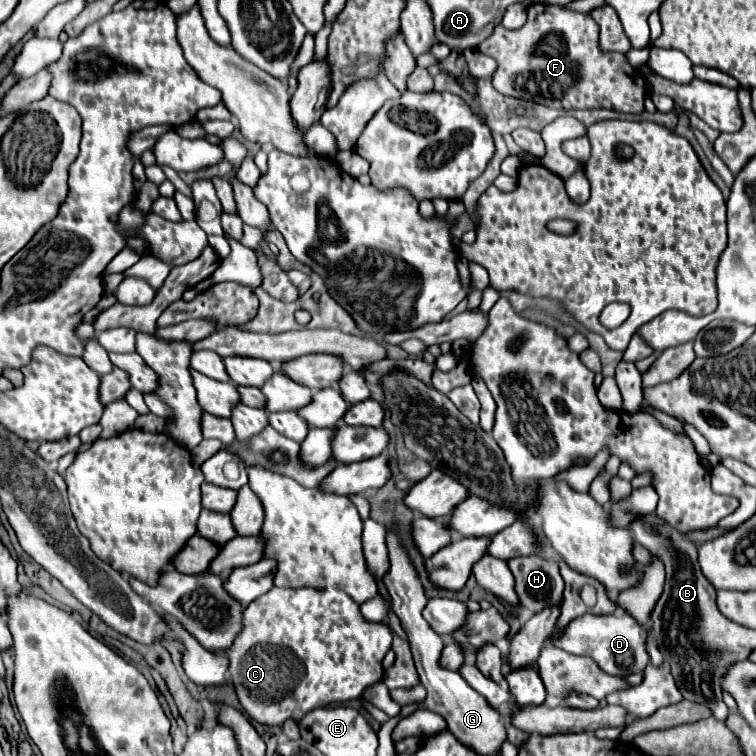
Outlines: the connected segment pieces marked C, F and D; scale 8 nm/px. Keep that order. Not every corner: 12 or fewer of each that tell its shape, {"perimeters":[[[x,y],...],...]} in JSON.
{"perimeters":[[[338,588],[244,612],[230,682],[260,724],[360,698],[390,630]],[[532,4],[478,50],[500,94],[640,114],[646,80],[588,14]],[[626,612],[584,614],[548,642],[612,676],[642,672],[646,630]]]}

